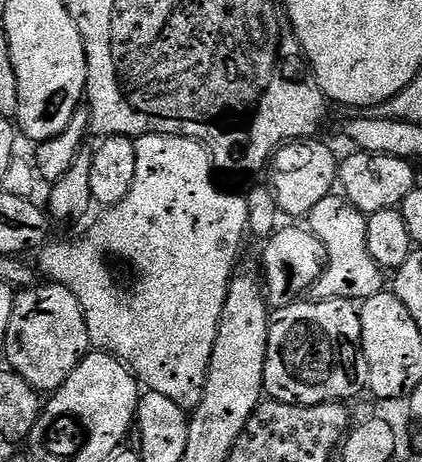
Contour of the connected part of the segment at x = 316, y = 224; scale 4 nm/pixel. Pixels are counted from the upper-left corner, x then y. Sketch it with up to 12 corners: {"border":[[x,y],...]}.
{"border":[[342,194],[317,201],[309,230],[327,250],[312,300],[384,290],[367,216]]}

